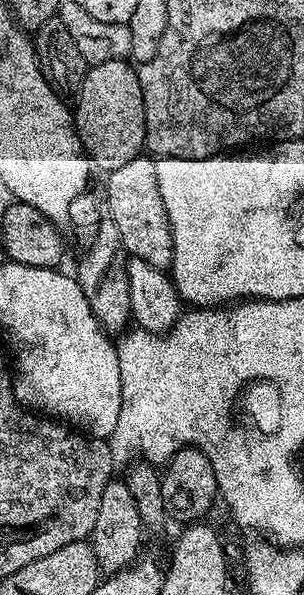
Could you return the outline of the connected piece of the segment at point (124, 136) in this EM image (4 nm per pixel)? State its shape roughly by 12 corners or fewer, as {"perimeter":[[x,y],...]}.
{"perimeter":[[128,59],[92,65],[75,99],[94,169],[146,151],[143,90]]}

